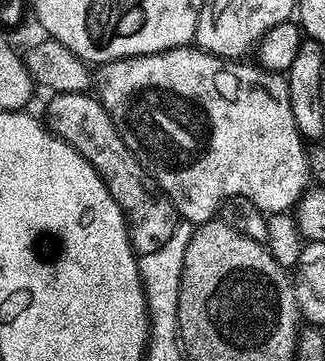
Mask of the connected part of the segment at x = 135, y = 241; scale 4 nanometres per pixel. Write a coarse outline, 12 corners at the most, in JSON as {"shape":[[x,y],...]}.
{"shape":[[88,91],[49,97],[49,131],[101,175],[134,253],[167,246],[177,206]]}

